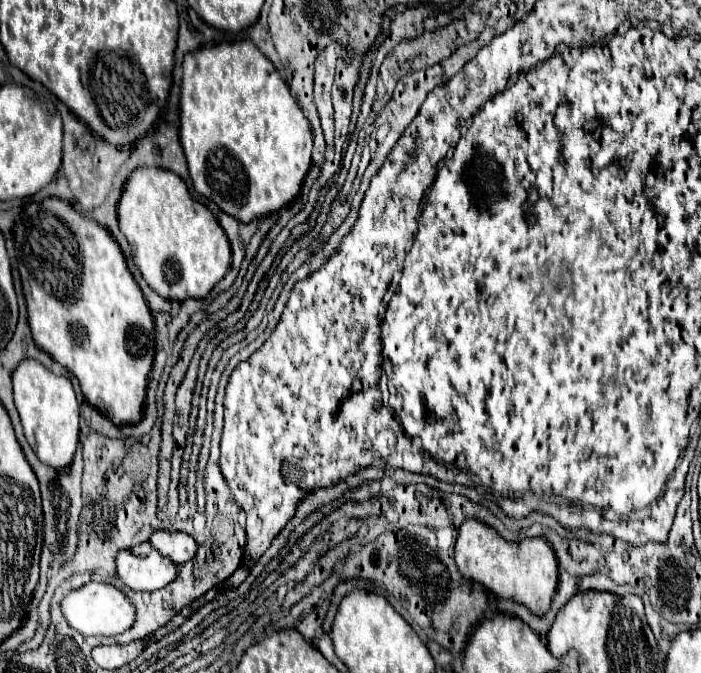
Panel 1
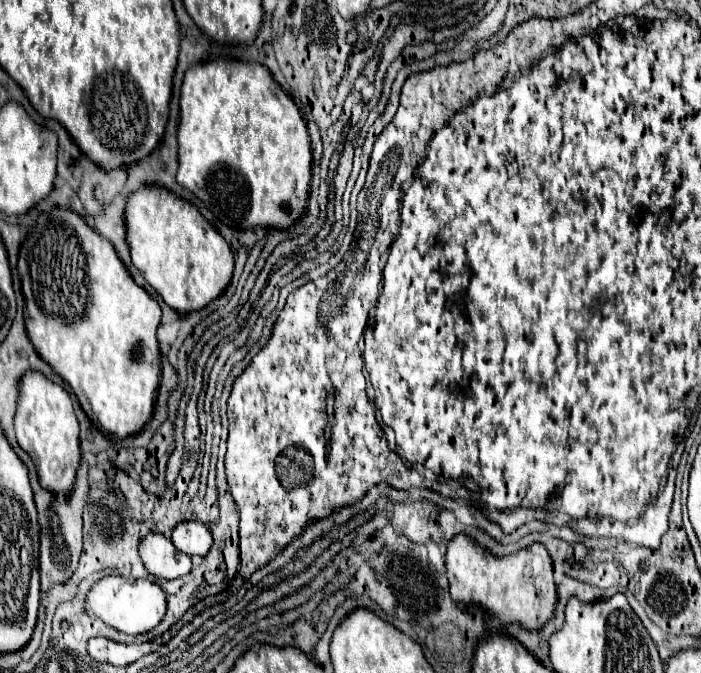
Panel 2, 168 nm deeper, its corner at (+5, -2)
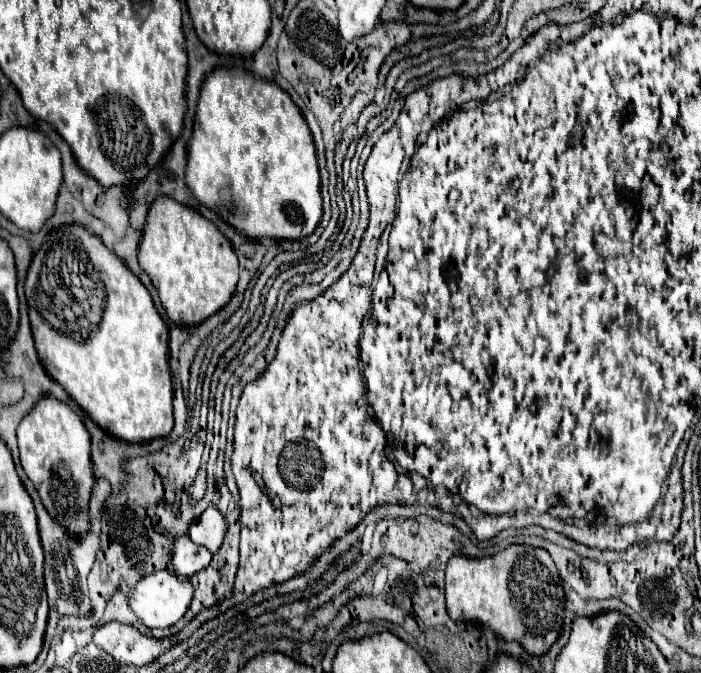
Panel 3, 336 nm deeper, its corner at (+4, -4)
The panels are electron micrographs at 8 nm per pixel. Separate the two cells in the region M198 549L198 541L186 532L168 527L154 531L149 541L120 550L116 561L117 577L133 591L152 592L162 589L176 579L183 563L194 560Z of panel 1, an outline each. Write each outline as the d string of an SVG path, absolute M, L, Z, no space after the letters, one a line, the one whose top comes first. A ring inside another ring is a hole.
M168 527L154 531L149 541L160 554L172 559L172 562L179 566L194 560L194 555L199 549L198 541L190 534Z
M150 541L120 550L116 566L120 581L138 592L162 589L180 572L180 566L160 554Z

